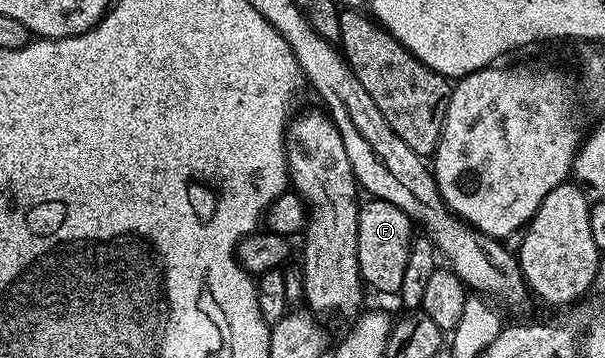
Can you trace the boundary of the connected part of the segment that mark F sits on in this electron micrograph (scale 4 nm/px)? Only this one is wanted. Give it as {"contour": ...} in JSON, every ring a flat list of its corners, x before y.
{"contour":[[367,199,358,209,358,273,362,275,362,283,367,289,375,288,378,292,401,293,404,282,404,265,408,263,408,250,412,239,412,221,400,206,392,206,392,202]]}

